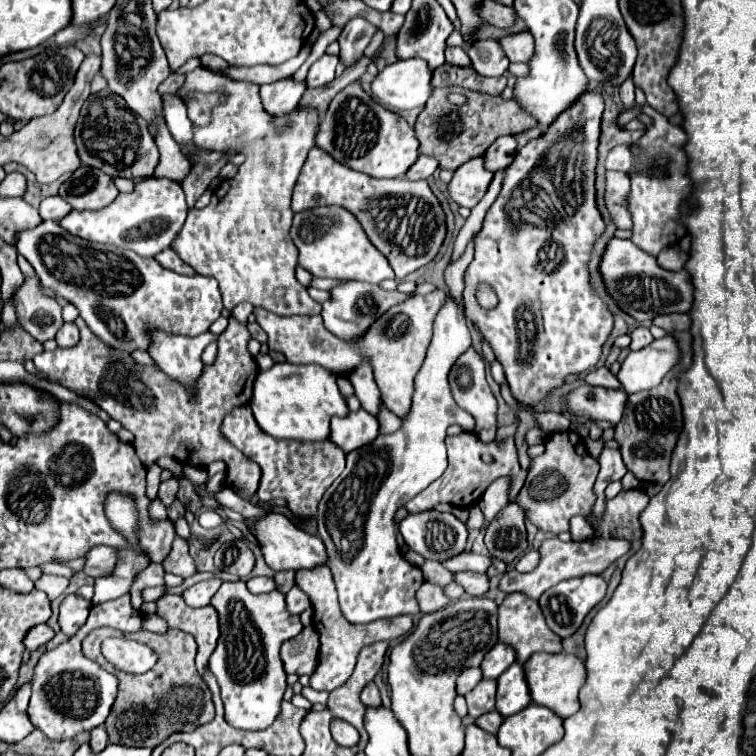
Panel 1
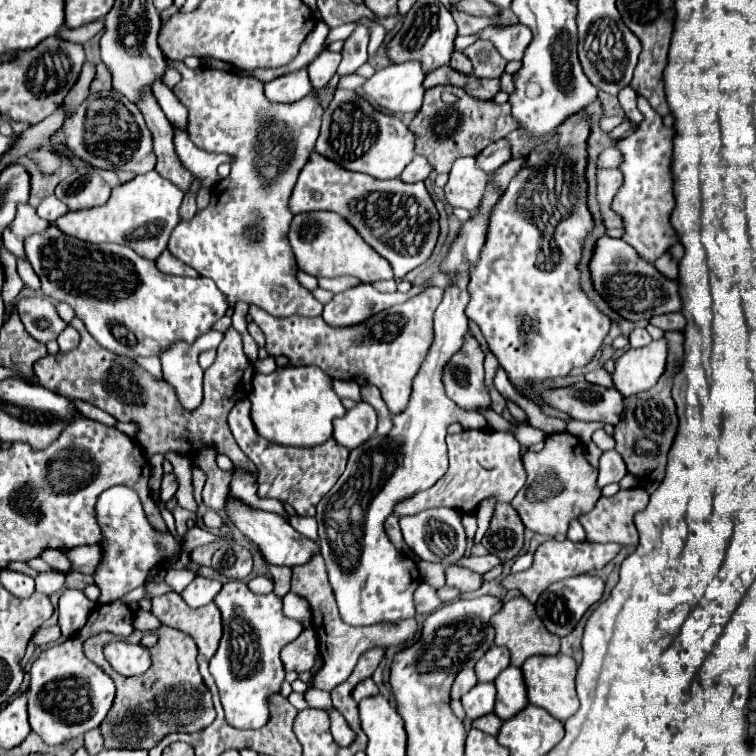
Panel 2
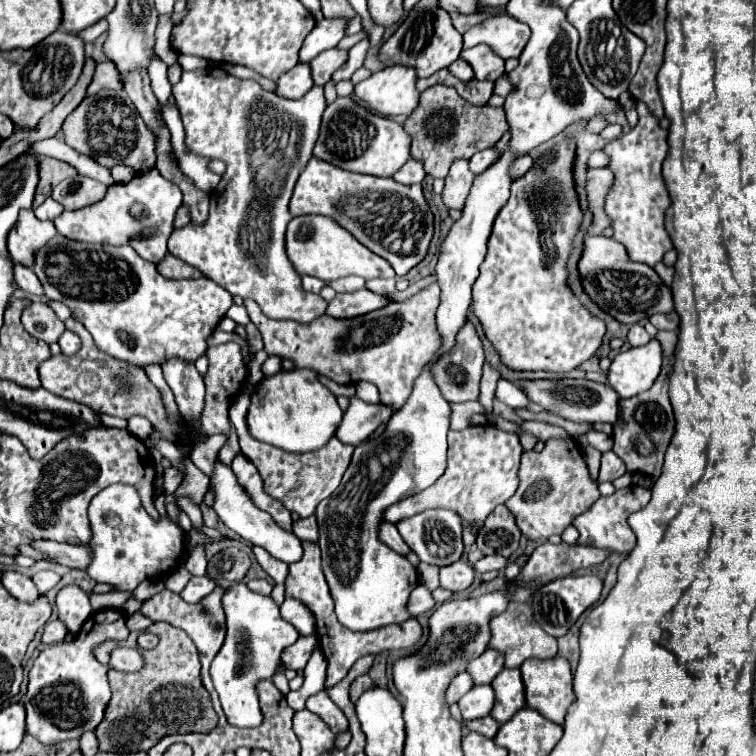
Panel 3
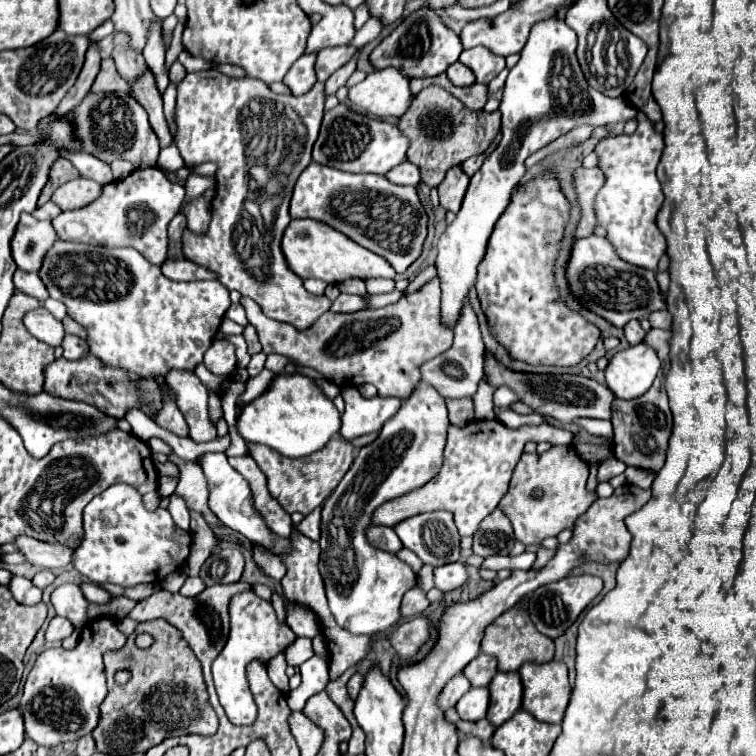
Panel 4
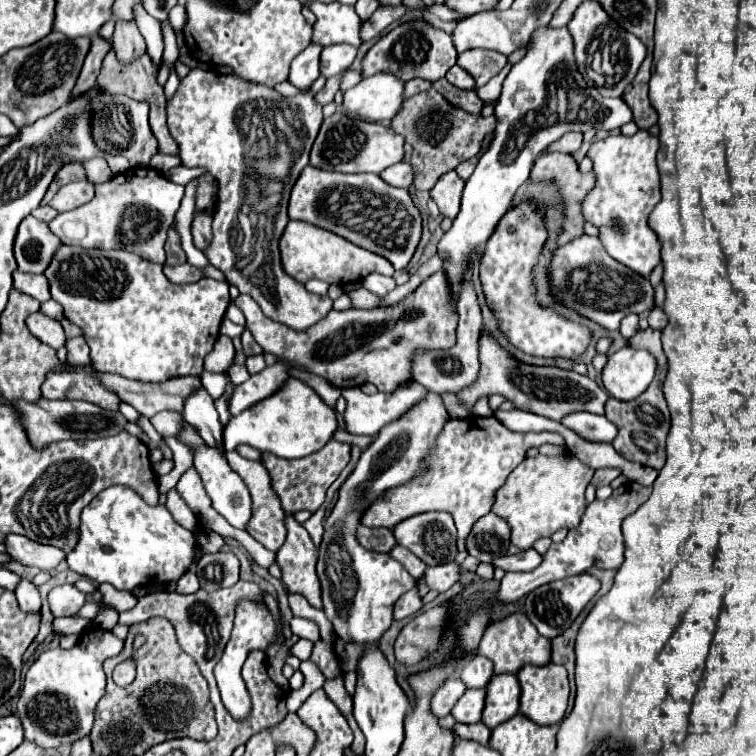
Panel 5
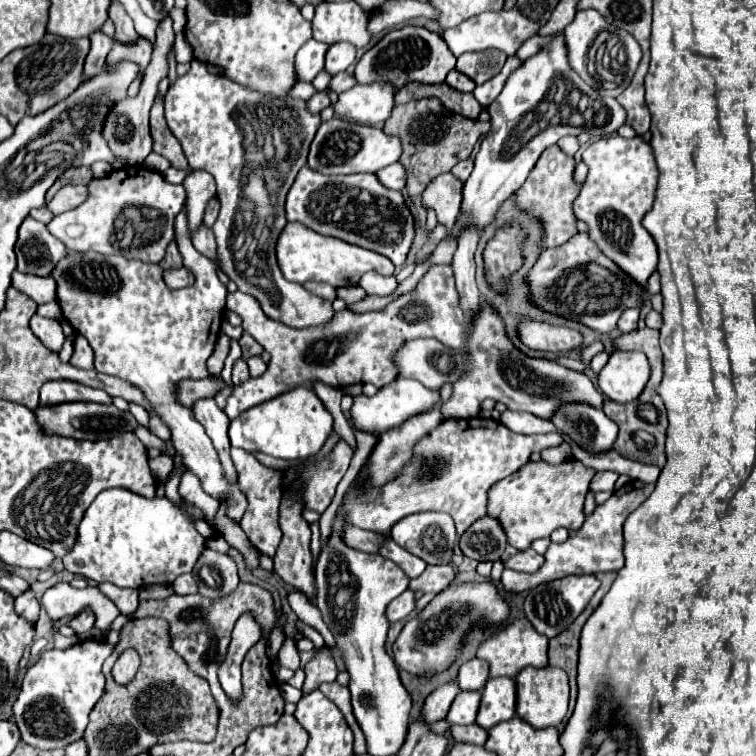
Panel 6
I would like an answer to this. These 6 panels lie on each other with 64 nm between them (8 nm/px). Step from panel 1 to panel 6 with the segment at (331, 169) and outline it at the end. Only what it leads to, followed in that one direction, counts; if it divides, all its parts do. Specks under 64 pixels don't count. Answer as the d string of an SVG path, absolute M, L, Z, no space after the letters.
M304 166L286 196L286 220L302 222L324 236L334 236L348 244L378 252L396 266L404 264L414 238L414 220L402 194L380 186L374 174L324 176Z

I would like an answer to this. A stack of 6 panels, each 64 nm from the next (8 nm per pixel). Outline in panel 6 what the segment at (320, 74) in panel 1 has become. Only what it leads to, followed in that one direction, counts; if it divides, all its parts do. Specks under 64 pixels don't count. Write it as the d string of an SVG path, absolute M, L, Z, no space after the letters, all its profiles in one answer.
M348 42L332 44L326 54L324 70L334 76L334 74L346 70L354 60L356 60L356 48L352 48L352 44L348 44Z

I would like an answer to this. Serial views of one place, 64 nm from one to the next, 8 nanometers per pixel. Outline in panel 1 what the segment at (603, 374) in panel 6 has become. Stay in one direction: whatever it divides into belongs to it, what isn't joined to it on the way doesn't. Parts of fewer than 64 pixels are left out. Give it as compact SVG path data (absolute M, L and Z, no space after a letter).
M666 334L664 338L654 340L642 350L630 352L624 358L616 378L626 394L650 390L660 384L666 372L674 366L676 358L678 358L678 346L674 338Z

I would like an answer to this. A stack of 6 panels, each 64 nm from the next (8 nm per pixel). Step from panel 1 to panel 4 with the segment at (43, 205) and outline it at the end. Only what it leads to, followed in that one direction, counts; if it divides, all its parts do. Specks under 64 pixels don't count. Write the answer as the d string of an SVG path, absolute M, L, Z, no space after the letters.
M46 202L44 206L38 206L38 208L32 212L32 216L38 218L38 220L52 220L52 218L56 218L60 212L62 212L62 210L60 210L56 204Z

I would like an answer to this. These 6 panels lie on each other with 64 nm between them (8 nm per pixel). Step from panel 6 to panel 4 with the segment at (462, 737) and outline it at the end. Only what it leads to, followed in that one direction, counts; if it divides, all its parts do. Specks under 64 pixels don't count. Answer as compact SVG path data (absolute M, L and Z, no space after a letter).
M460 720L456 726L458 726L458 730L460 730L462 734L466 734L466 736L476 736L476 738L480 738L482 742L490 742L490 738L492 738L492 734L494 734L494 726L488 724L488 720L478 720L478 722L462 722L462 720Z

